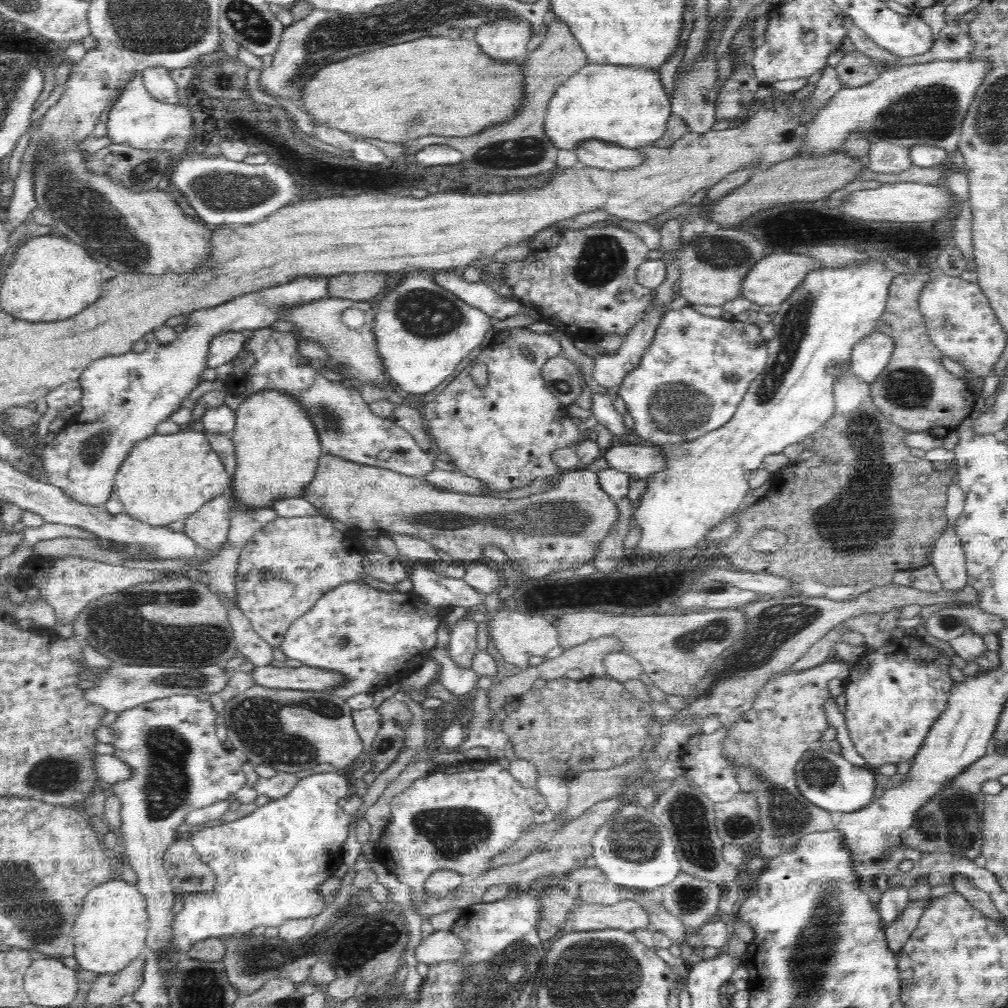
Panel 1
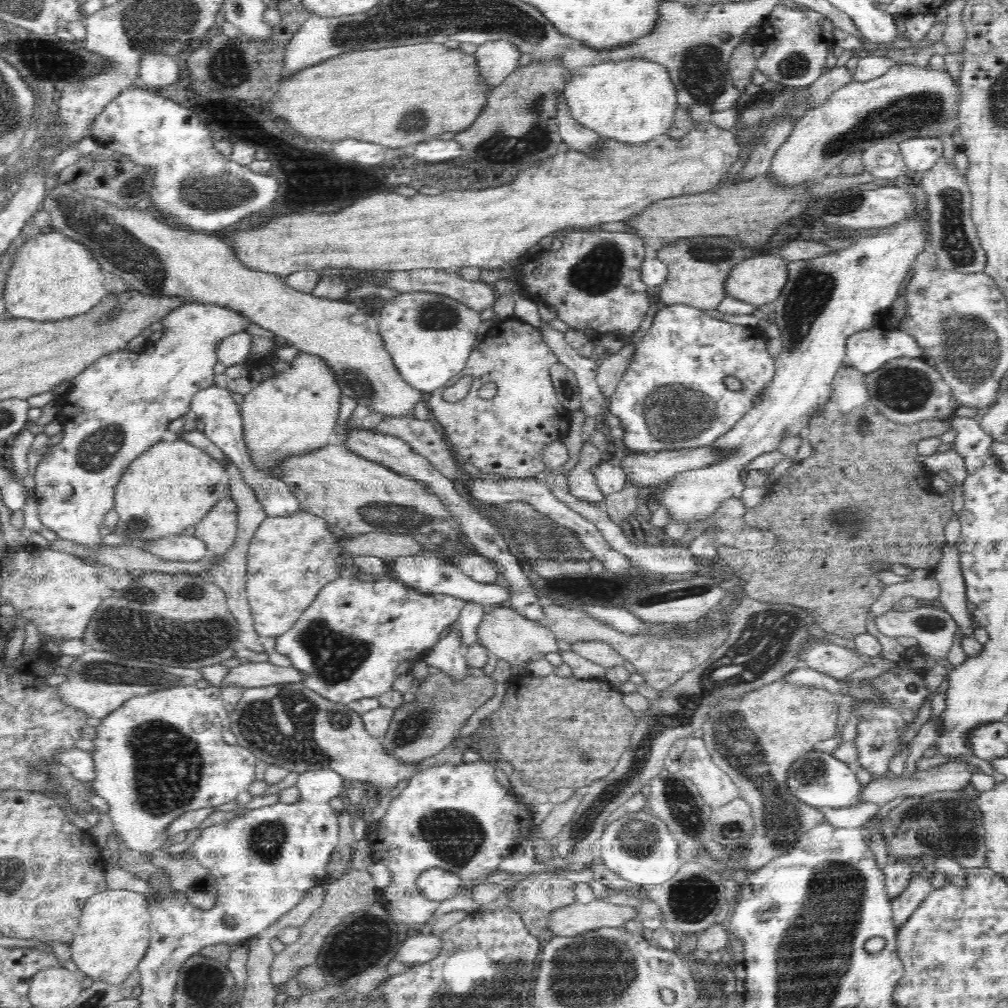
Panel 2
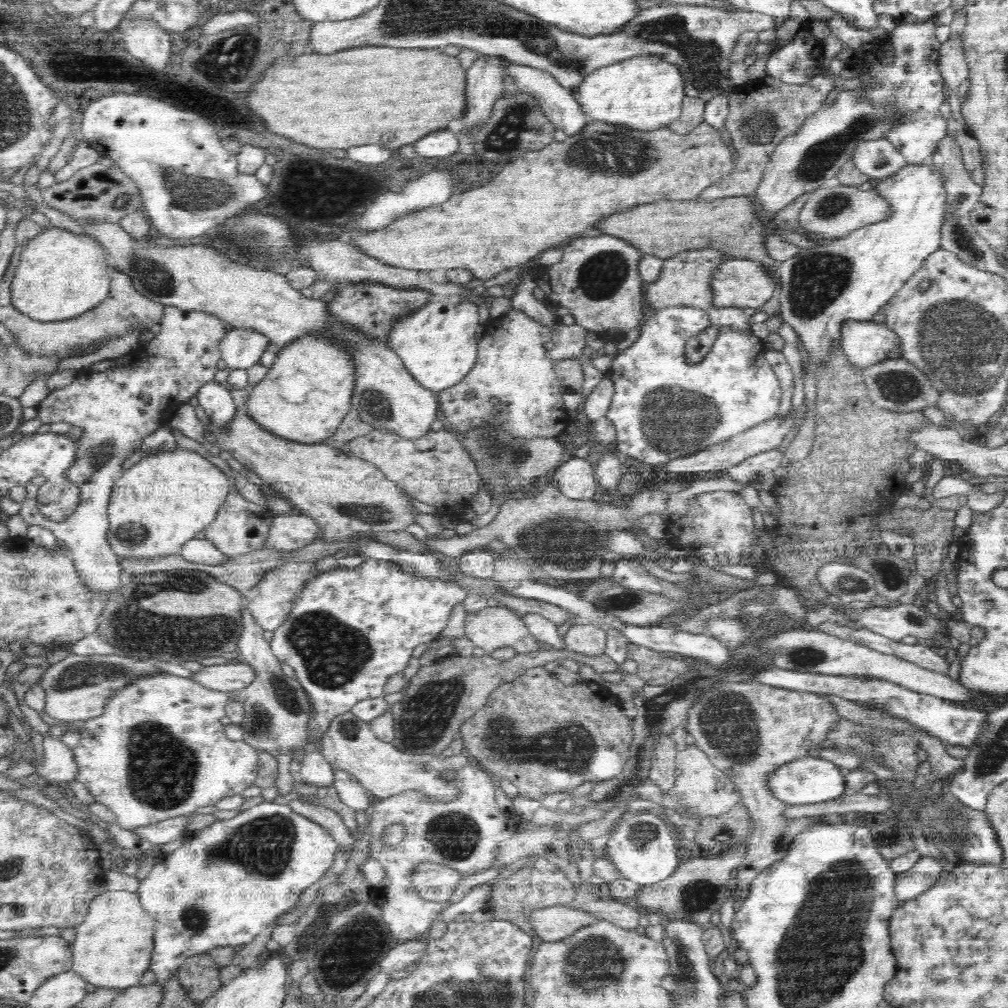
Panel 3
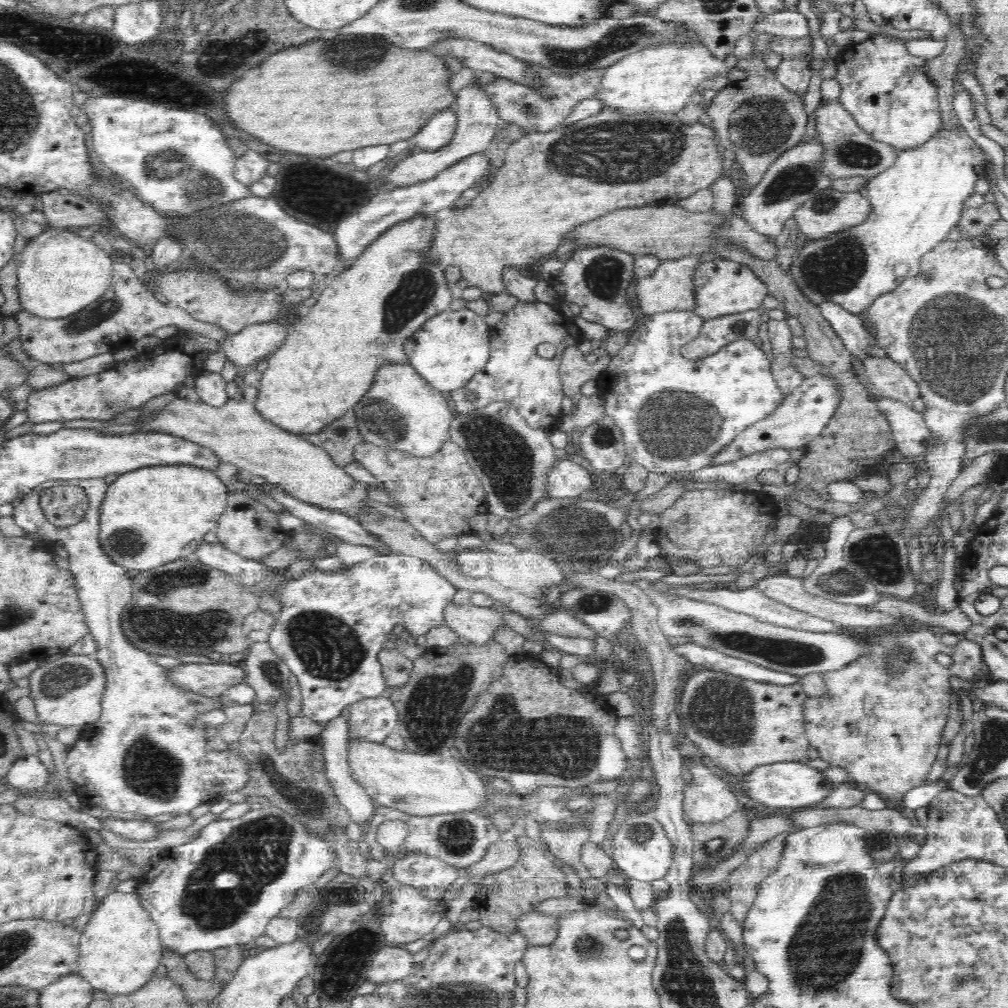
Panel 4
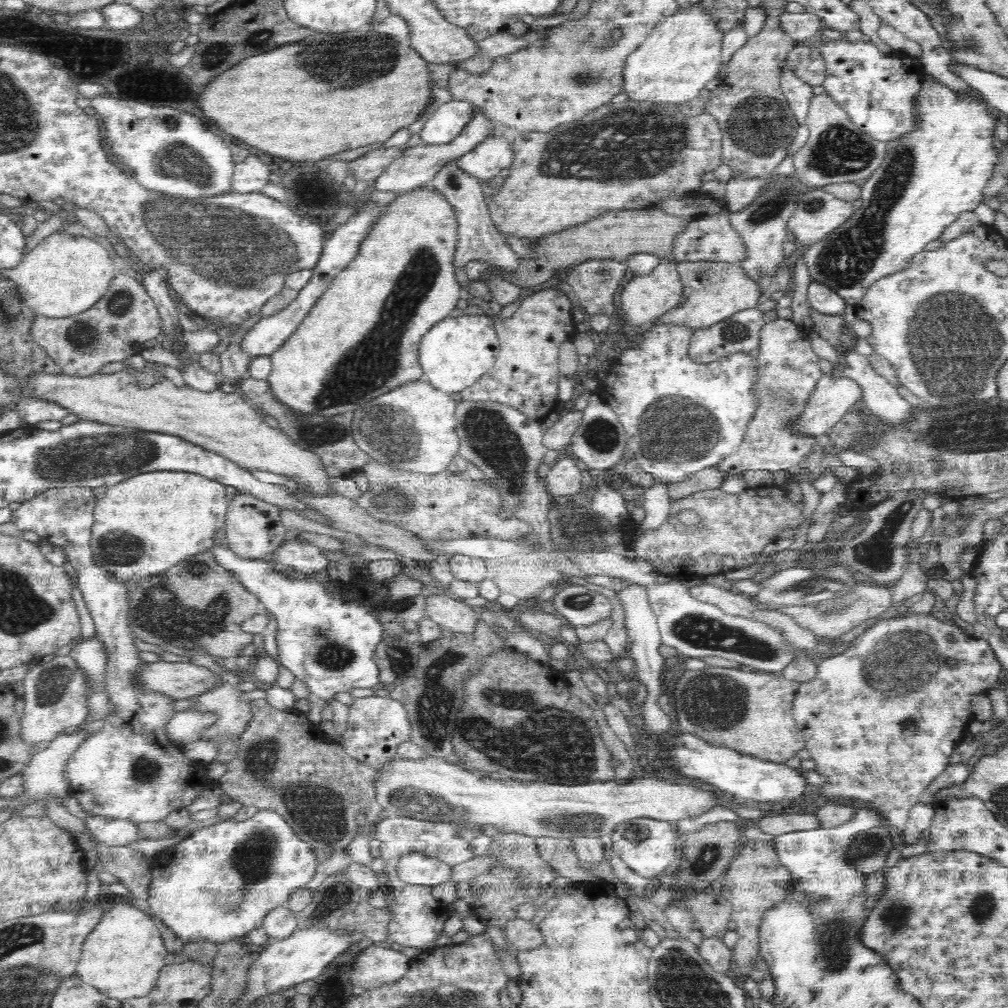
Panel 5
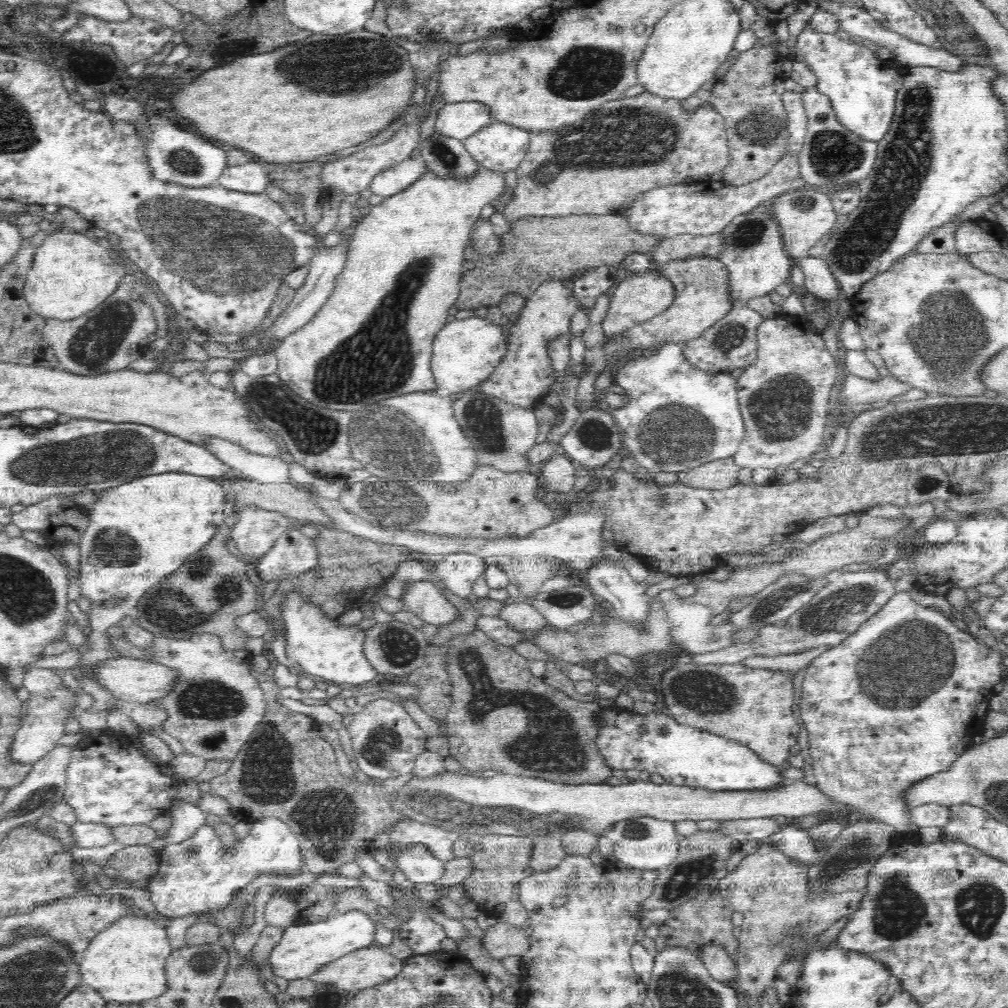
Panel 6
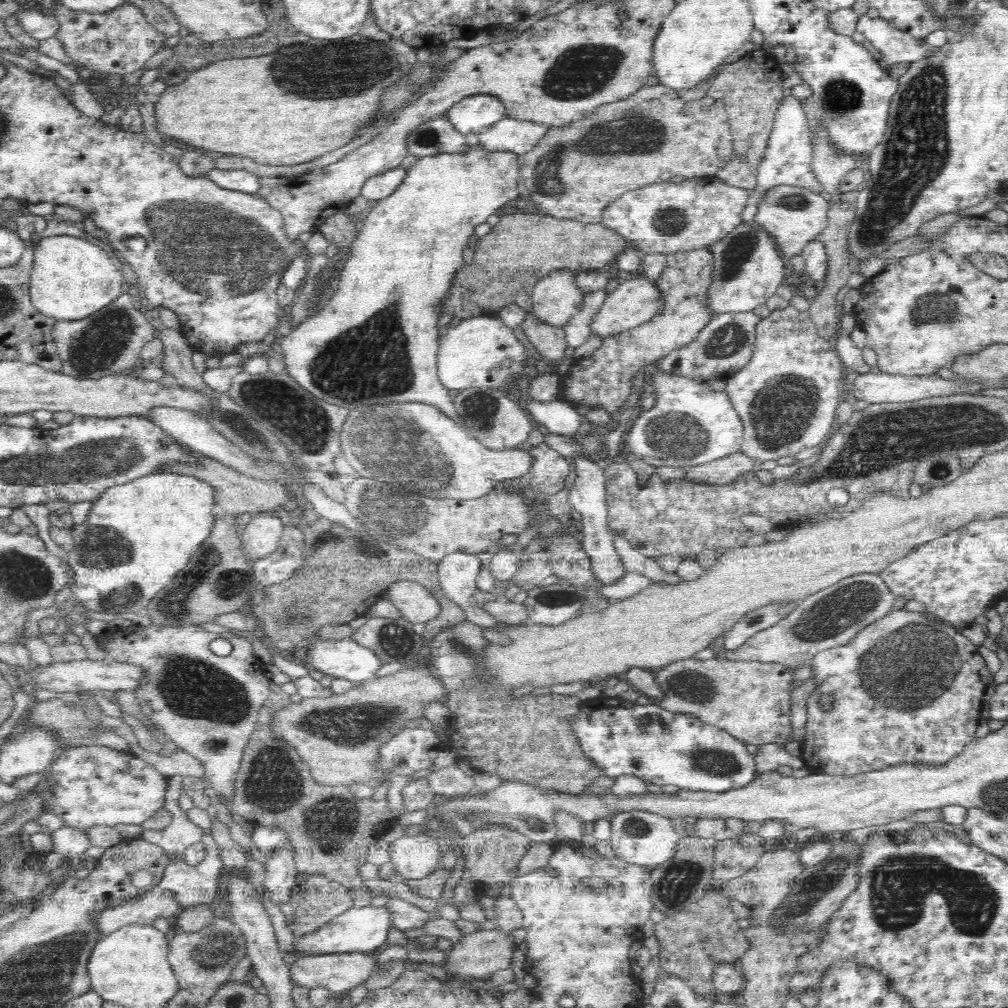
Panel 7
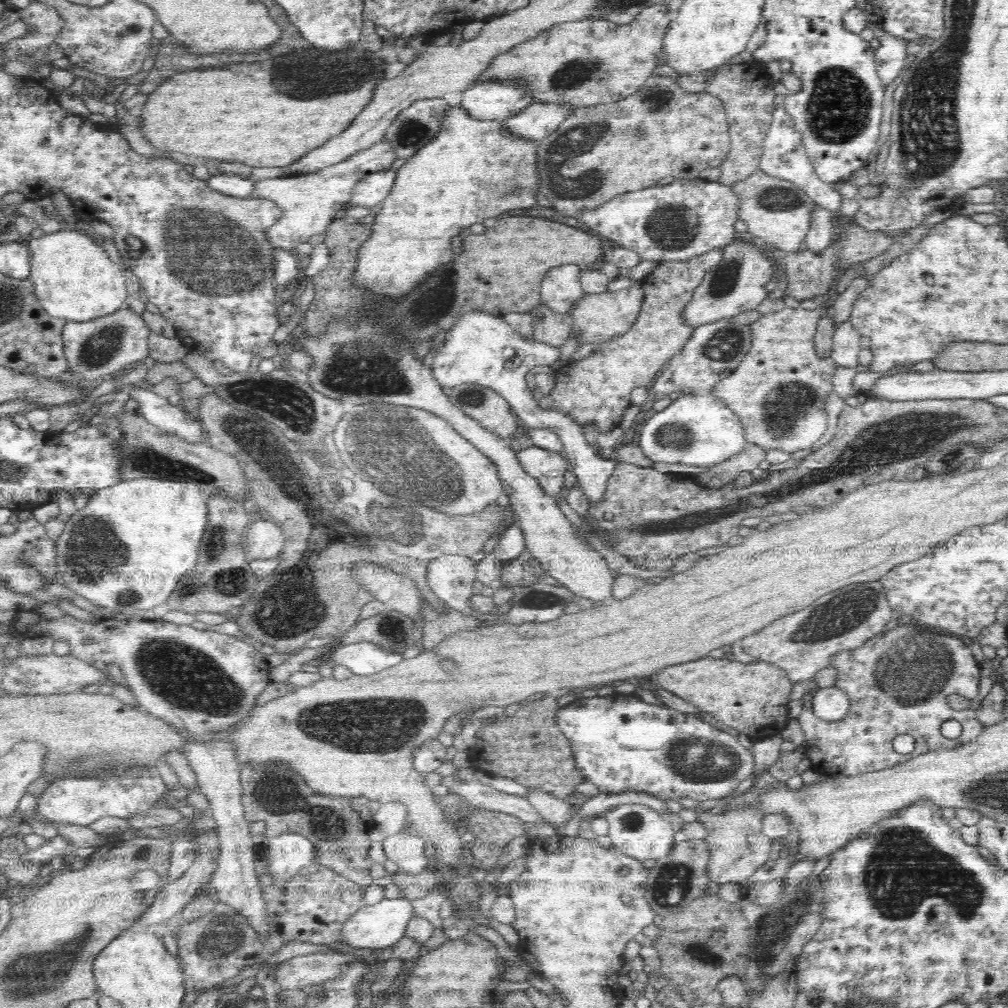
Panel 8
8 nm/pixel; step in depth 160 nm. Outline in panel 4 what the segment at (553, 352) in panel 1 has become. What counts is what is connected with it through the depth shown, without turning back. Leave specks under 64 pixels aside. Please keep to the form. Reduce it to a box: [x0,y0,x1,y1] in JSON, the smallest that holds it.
[447,301,584,430]

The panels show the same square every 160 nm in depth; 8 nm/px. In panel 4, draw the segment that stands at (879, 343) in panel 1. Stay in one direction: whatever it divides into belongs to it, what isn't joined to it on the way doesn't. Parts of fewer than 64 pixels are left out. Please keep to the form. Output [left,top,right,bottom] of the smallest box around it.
[819,301,875,360]

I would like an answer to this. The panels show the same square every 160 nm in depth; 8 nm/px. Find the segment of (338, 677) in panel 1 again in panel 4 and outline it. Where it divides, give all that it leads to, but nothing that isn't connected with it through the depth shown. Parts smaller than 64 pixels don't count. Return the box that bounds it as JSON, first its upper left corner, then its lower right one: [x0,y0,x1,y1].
[167,659,246,697]

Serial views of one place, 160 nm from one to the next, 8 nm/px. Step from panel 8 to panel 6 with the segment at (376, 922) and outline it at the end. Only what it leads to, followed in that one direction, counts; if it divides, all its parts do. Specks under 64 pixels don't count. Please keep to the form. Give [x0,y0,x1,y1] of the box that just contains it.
[269,910,376,982]

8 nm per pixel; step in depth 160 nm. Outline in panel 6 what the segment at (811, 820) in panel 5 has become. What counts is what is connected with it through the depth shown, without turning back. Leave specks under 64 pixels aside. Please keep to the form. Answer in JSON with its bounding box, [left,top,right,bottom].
[716,817,788,844]

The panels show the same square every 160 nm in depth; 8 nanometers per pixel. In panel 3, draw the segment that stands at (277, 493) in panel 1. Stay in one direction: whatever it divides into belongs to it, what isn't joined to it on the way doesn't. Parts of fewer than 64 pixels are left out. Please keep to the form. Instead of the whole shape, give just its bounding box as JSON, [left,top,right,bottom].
[244,333,356,444]

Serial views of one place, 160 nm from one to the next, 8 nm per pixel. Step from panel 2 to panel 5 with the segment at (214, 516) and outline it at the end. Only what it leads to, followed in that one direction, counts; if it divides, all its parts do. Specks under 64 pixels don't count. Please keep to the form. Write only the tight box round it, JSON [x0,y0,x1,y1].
[224,492,286,559]

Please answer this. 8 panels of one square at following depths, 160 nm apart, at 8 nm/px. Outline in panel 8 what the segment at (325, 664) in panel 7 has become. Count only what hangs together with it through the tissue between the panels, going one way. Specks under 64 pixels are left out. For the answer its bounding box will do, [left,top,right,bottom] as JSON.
[330,641,402,676]

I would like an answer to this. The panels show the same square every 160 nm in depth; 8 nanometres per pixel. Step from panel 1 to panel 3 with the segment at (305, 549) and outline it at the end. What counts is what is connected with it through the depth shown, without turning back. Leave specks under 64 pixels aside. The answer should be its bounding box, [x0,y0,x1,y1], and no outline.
[246,511,319,630]

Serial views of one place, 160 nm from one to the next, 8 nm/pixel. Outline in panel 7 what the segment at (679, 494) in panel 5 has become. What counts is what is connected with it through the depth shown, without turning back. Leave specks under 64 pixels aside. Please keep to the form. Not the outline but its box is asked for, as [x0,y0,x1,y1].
[685,452,758,485]

